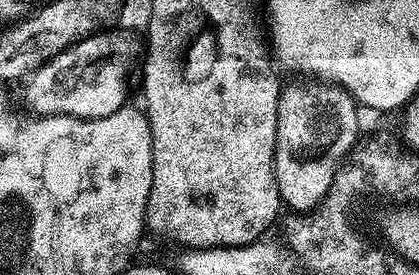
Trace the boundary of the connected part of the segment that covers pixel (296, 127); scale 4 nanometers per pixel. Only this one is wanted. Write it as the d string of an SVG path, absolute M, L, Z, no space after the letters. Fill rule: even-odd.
M301 83L303 85L295 87L279 94L279 110L277 111L277 143L275 144L275 178L277 179L277 187L279 188L279 200L284 206L287 205L292 209L295 215L307 215L317 208L326 199L327 193L330 191L330 185L333 183L334 176L347 161L349 154L355 149L359 136L359 113L357 102L337 85L329 85L326 83Z

